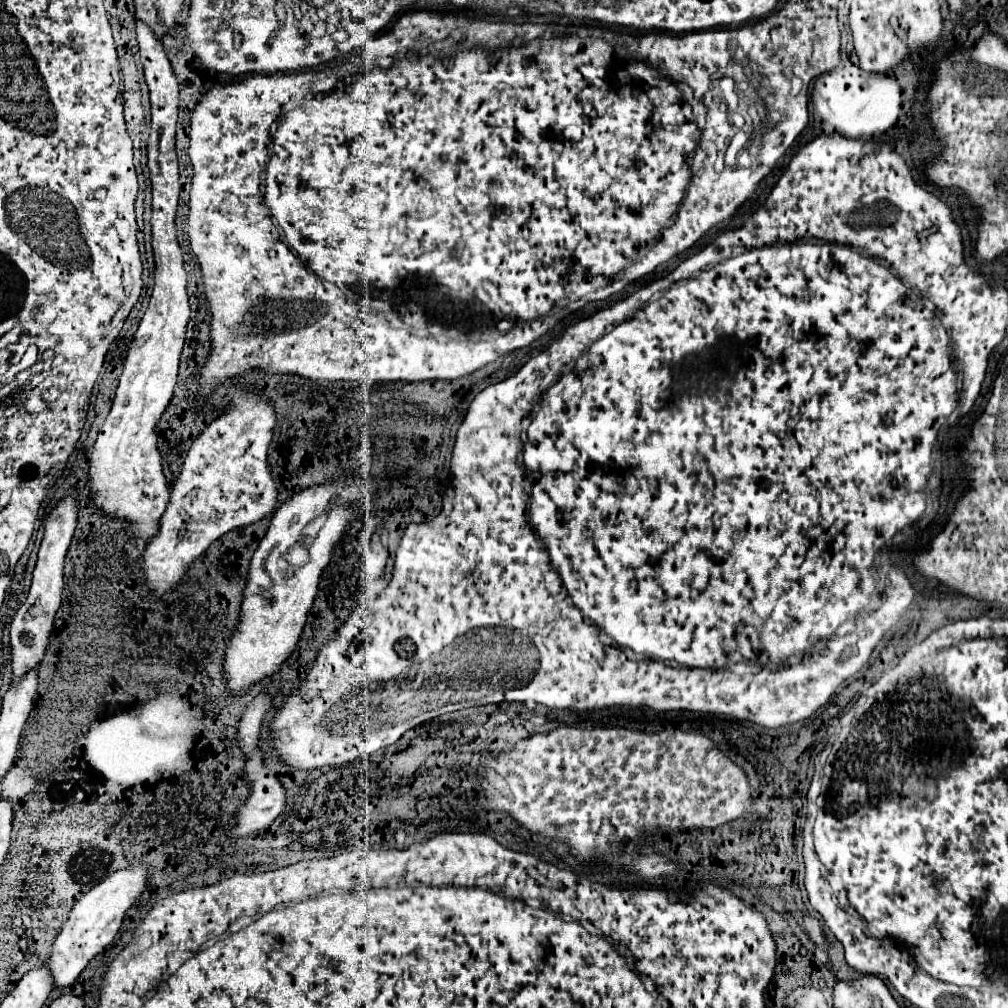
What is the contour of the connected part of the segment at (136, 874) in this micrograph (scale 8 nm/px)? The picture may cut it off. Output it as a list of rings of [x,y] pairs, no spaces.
[[[136,864],[130,868],[118,870],[74,902],[74,906],[68,914],[68,920],[64,922],[62,930],[58,932],[58,936],[54,940],[50,958],[46,960],[50,974],[52,974],[54,988],[62,990],[62,988],[72,986],[76,982],[76,978],[80,976],[80,972],[86,968],[86,964],[114,940],[114,936],[118,934],[118,930],[122,926],[126,910],[140,898],[140,894],[146,888],[146,884],[144,884],[146,874],[148,874],[148,868],[144,864]]]

